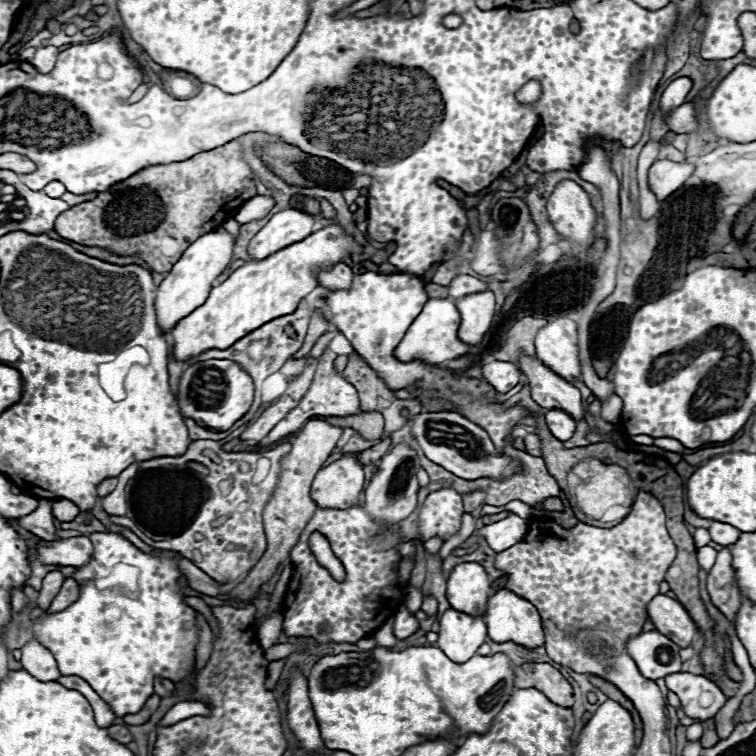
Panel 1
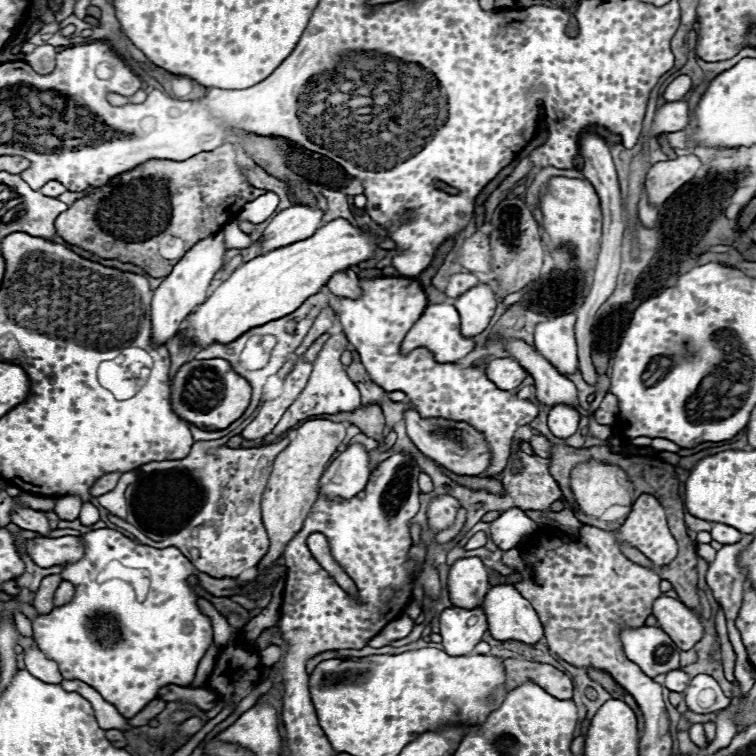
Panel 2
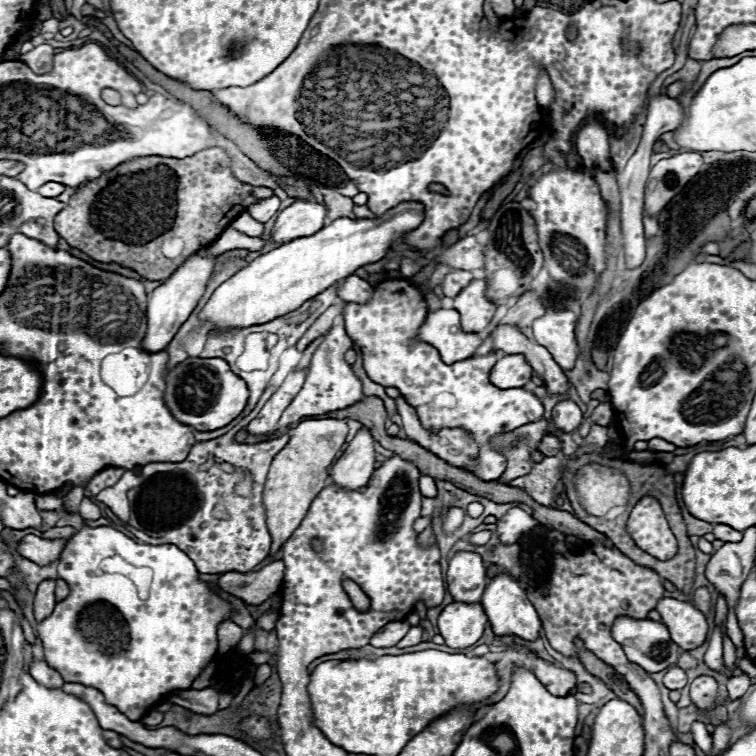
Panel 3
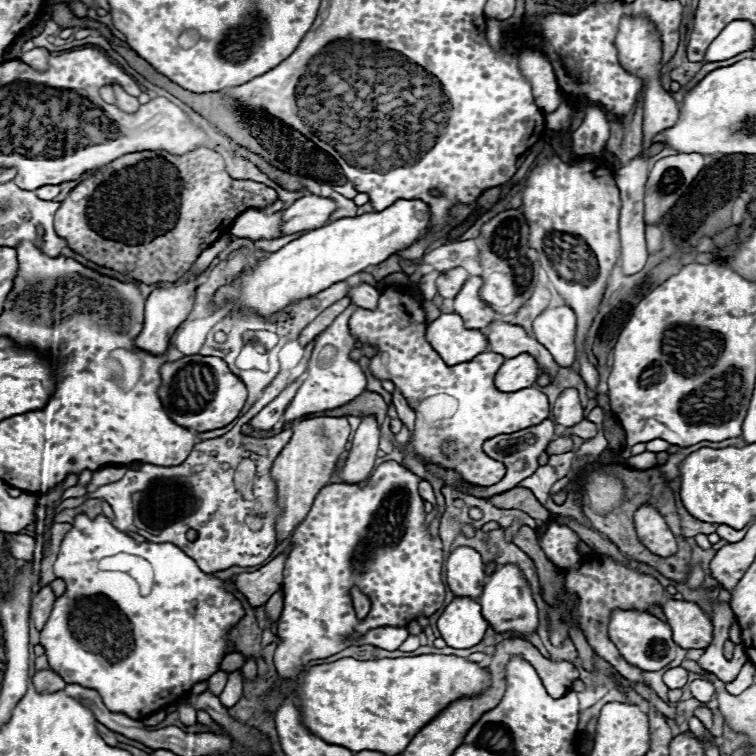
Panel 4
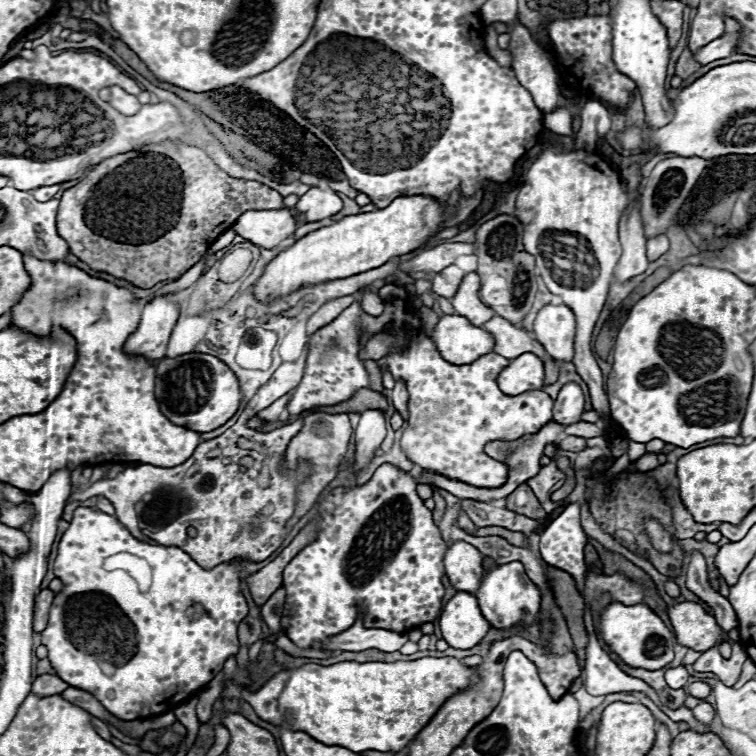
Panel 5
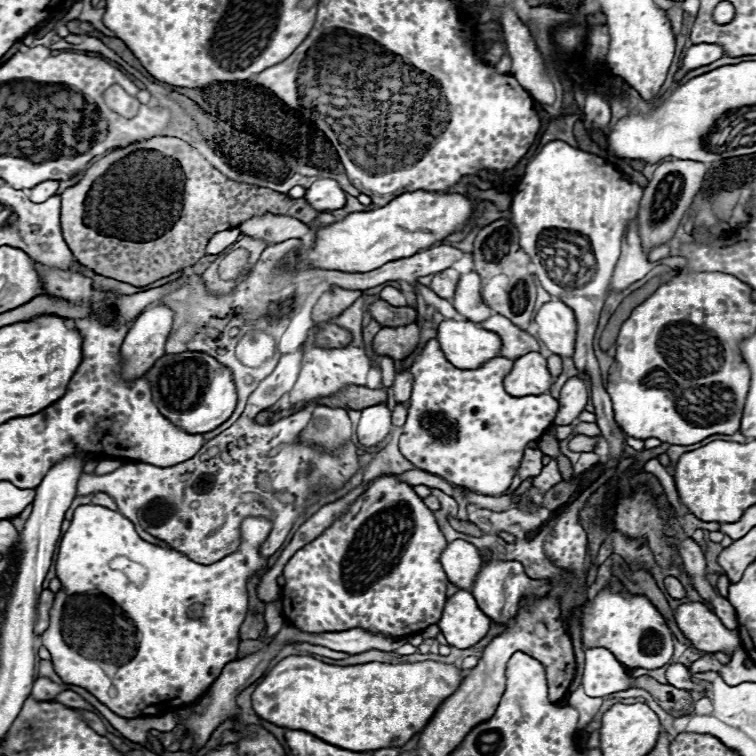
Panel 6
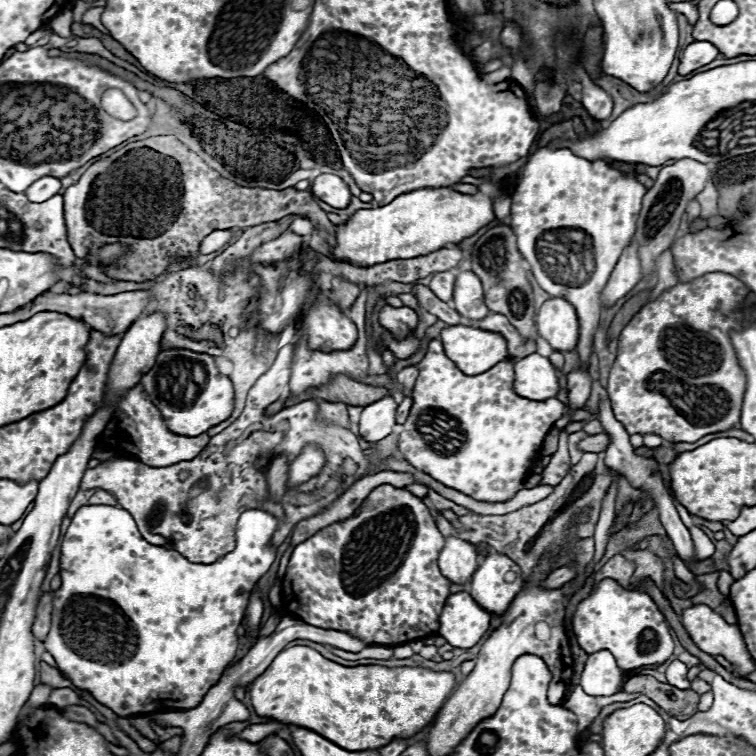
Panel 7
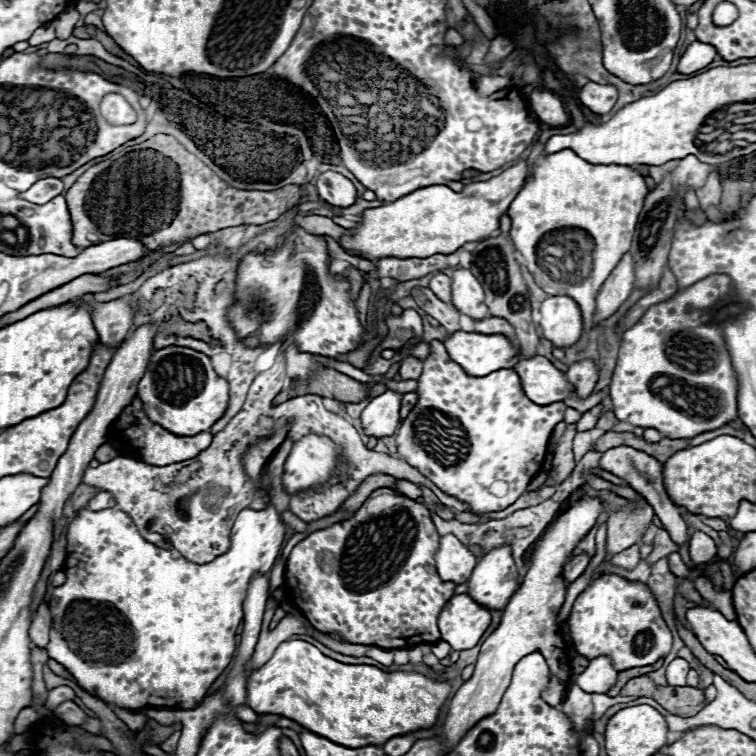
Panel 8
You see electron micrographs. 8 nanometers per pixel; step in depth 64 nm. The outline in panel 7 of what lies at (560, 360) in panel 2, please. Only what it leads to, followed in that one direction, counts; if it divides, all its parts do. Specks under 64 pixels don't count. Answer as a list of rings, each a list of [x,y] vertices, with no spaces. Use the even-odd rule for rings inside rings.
[[[550,298],[538,310],[538,334],[550,342],[558,352],[576,348],[578,342],[578,314],[576,308],[564,298]]]

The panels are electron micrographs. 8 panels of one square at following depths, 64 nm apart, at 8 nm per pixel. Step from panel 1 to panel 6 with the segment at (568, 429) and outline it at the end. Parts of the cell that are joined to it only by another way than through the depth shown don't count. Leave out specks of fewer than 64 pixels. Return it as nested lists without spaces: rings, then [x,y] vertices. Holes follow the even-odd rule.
[[[572,376],[568,378],[568,382],[564,384],[562,392],[560,392],[560,410],[556,414],[554,424],[556,426],[566,426],[572,424],[578,414],[584,410],[586,402],[588,402],[588,386],[582,378]]]

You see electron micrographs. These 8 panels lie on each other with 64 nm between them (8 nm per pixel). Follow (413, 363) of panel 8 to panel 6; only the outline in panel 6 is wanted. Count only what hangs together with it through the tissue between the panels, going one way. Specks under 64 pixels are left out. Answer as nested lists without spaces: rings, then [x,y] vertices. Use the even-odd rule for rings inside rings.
[[[400,372],[396,374],[396,380],[394,380],[394,396],[396,396],[396,402],[408,402],[410,400],[410,392],[412,392],[412,374],[408,372]]]

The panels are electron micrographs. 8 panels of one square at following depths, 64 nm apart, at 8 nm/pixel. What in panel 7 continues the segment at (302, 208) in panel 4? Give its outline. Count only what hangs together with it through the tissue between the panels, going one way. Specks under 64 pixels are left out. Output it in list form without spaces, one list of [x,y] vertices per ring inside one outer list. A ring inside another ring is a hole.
[[[320,174],[314,180],[312,190],[314,190],[316,198],[320,198],[322,202],[326,202],[334,208],[346,208],[352,198],[348,184],[336,174]]]

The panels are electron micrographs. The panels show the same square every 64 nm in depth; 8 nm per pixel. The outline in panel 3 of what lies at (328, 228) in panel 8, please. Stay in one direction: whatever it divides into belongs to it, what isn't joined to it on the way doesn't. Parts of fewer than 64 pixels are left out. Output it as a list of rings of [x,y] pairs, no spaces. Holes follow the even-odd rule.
[[[248,212],[240,214],[240,216],[238,216],[230,226],[232,226],[234,230],[238,230],[240,234],[254,236],[254,238],[262,236],[262,234],[264,234],[264,228],[266,228],[266,224],[264,224],[264,222],[258,222],[258,220],[256,220],[256,218],[252,218]]]

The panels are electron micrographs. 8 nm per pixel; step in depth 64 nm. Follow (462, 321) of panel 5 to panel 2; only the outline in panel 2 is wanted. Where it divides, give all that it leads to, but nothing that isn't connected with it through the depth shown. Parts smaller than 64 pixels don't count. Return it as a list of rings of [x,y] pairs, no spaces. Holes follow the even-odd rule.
[[[434,304],[426,306],[420,320],[412,326],[402,342],[402,352],[414,348],[428,348],[438,362],[462,360],[474,348],[474,338],[460,334],[460,318],[454,306]]]

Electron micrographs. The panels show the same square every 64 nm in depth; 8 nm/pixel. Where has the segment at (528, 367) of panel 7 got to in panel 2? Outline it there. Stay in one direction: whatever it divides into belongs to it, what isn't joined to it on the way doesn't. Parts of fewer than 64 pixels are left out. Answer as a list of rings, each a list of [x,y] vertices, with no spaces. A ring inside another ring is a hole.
[[[494,358],[486,368],[486,376],[500,390],[514,390],[528,378],[528,372],[516,358]]]

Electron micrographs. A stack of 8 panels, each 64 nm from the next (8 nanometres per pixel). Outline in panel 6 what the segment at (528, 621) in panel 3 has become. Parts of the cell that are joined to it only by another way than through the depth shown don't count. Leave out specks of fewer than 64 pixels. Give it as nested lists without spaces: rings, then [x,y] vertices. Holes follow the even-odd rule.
[[[490,560],[482,566],[480,574],[474,580],[472,586],[472,596],[476,598],[478,606],[484,610],[484,614],[488,614],[496,624],[506,624],[518,610],[518,602],[524,596],[544,596],[552,590],[552,582],[550,580],[532,580],[524,574],[522,564],[517,561],[510,560]]]

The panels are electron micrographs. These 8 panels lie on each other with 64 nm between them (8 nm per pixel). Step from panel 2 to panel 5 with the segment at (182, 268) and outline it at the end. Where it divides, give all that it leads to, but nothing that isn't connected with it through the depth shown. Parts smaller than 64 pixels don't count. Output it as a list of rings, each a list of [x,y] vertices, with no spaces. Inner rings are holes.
[[[156,296],[142,310],[138,328],[128,336],[124,352],[130,356],[142,356],[146,360],[160,360],[166,356],[168,338],[178,322],[178,306],[168,296]]]

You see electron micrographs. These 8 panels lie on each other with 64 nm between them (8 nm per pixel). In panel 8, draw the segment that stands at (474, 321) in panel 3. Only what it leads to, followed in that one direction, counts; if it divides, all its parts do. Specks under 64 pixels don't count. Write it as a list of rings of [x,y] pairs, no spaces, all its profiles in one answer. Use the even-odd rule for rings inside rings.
[[[468,268],[452,270],[452,304],[474,320],[486,318],[490,314],[484,304],[484,290]]]

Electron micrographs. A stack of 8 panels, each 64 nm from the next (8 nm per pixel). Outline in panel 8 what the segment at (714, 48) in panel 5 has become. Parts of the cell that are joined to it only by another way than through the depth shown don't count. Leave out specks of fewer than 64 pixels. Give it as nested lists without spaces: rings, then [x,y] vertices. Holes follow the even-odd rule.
[[[692,42],[678,62],[678,72],[680,74],[694,74],[694,72],[706,68],[714,58],[716,58],[714,46],[704,44],[704,42]]]

